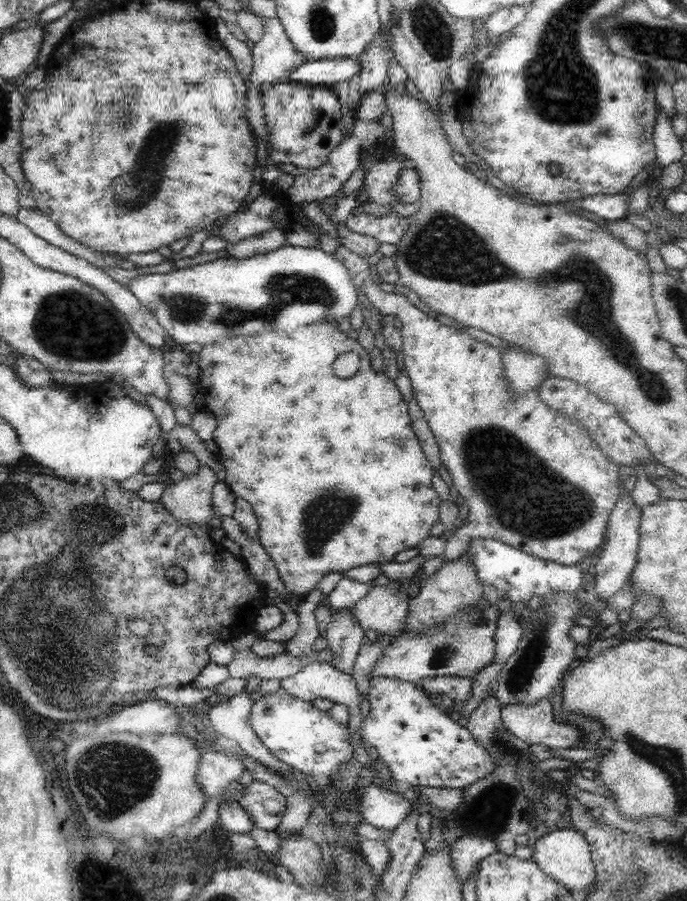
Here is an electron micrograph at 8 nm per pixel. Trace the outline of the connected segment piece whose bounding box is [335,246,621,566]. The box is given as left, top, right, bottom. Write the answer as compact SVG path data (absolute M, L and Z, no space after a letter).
M339 246L335 257L346 266L359 292L381 315L400 320L405 375L410 381L414 402L434 435L442 467L450 475L460 500L466 502L463 526L445 542L443 565L459 560L465 554L469 540L476 537L499 540L531 556L563 566L576 565L592 554L600 546L607 520L620 498L618 467L596 449L582 426L570 423L541 404L537 388L524 396L511 398L498 348L440 324L400 292L385 293L369 276L369 262L346 247Z

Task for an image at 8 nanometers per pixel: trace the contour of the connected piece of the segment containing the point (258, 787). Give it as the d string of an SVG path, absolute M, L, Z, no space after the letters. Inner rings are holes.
M252 782L245 795L238 797L236 801L246 813L252 829L260 830L275 830L286 806L284 796L261 782Z

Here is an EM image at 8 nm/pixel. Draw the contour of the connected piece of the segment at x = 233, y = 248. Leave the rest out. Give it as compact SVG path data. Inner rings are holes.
M276 231L266 232L260 236L252 236L233 245L227 245L225 256L227 260L242 260L272 252L285 245L285 233Z

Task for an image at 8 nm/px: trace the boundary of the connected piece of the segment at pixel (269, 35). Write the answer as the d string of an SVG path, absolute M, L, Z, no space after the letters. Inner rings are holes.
M268 19L263 26L262 40L250 48L252 70L246 81L265 91L285 80L297 65L298 57L279 19Z

